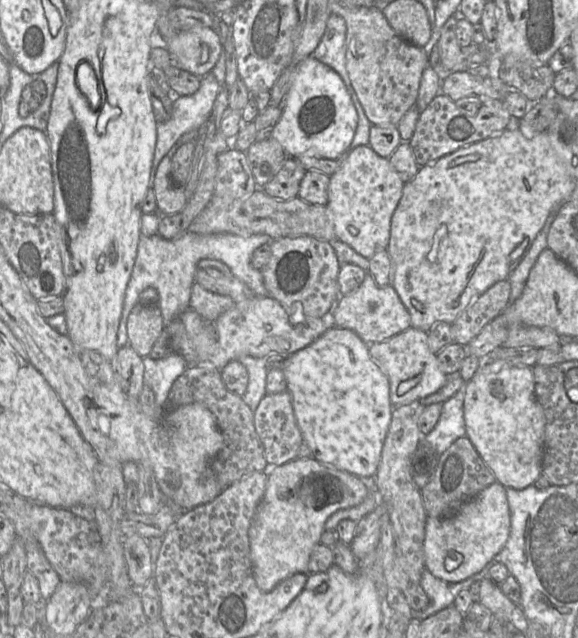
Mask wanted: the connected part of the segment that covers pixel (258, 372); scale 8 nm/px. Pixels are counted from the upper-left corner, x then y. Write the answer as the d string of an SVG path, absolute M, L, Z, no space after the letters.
M244 355L239 358L239 361L245 366L249 376L246 392L241 397L254 412L266 395L268 371L265 365L265 358Z

